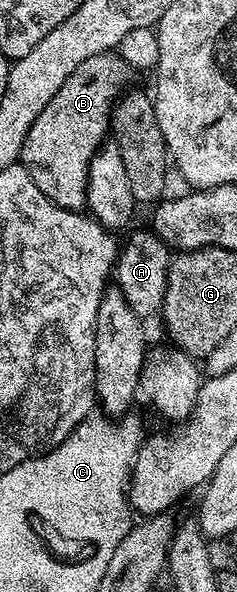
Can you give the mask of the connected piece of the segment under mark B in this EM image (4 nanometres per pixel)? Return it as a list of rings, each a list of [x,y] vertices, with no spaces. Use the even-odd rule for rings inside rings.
[[[113,51],[87,57],[87,61],[63,81],[59,93],[47,101],[47,109],[35,117],[35,125],[31,125],[27,141],[23,141],[19,162],[31,181],[39,185],[39,193],[46,195],[55,205],[69,211],[81,211],[85,207],[89,162],[110,134],[113,104],[122,94],[129,73],[131,67]]]

